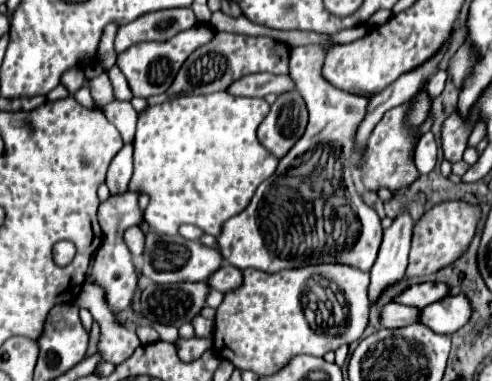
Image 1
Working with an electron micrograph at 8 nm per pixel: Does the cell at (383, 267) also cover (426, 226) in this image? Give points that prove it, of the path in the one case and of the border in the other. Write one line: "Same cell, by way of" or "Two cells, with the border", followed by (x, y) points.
Two cells, with the border (405, 275), (409, 264), (409, 253), (411, 250), (411, 239), (415, 221)

